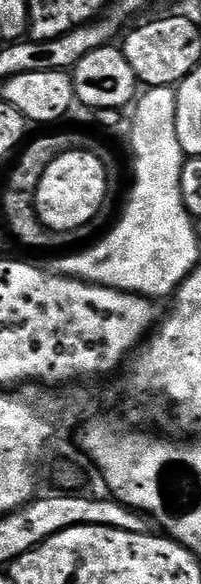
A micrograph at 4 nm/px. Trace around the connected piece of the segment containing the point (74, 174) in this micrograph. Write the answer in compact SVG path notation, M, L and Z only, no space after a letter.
M64 152L51 162L51 166L47 166L35 193L37 213L43 226L56 232L84 229L85 224L91 223L100 214L105 195L109 192L109 176L101 159L96 152Z

